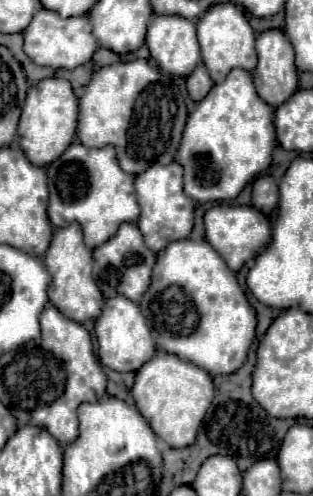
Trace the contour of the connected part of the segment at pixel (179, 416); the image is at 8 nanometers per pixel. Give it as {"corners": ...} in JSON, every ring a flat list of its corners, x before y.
{"corners":[[160,351,136,371,132,395,138,411,162,441,166,441,170,447,188,447,196,441,200,423,212,403,214,385,210,375,206,375,206,371,200,367]]}

